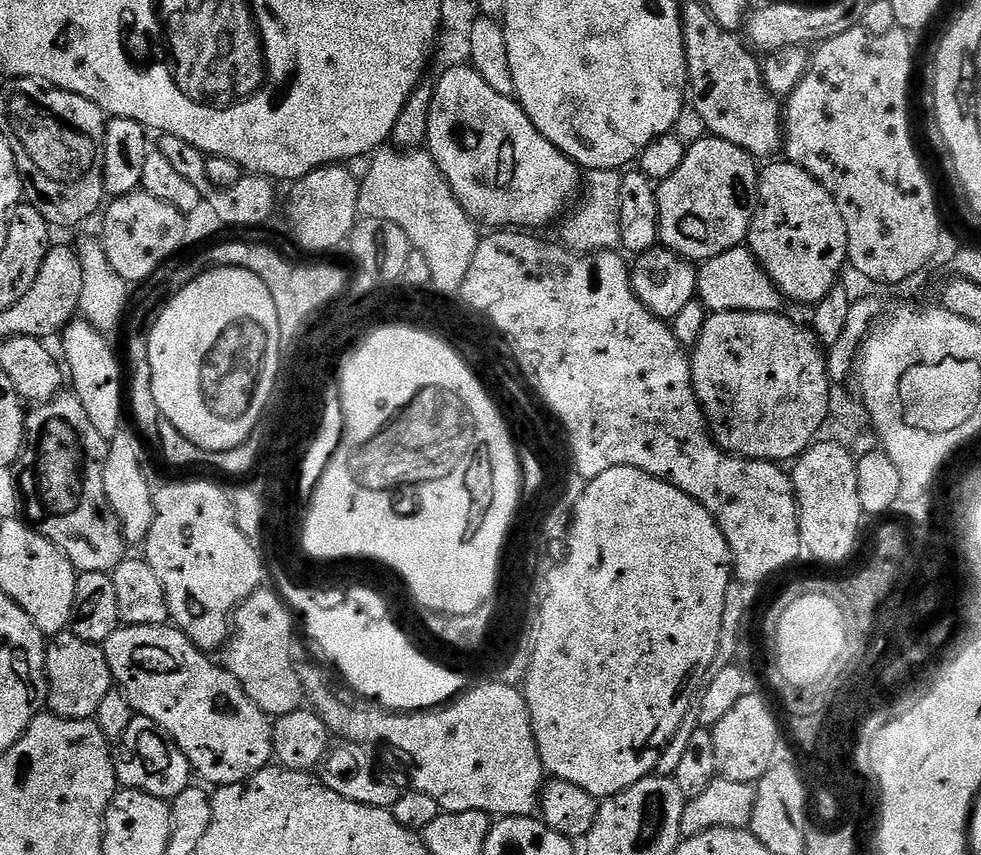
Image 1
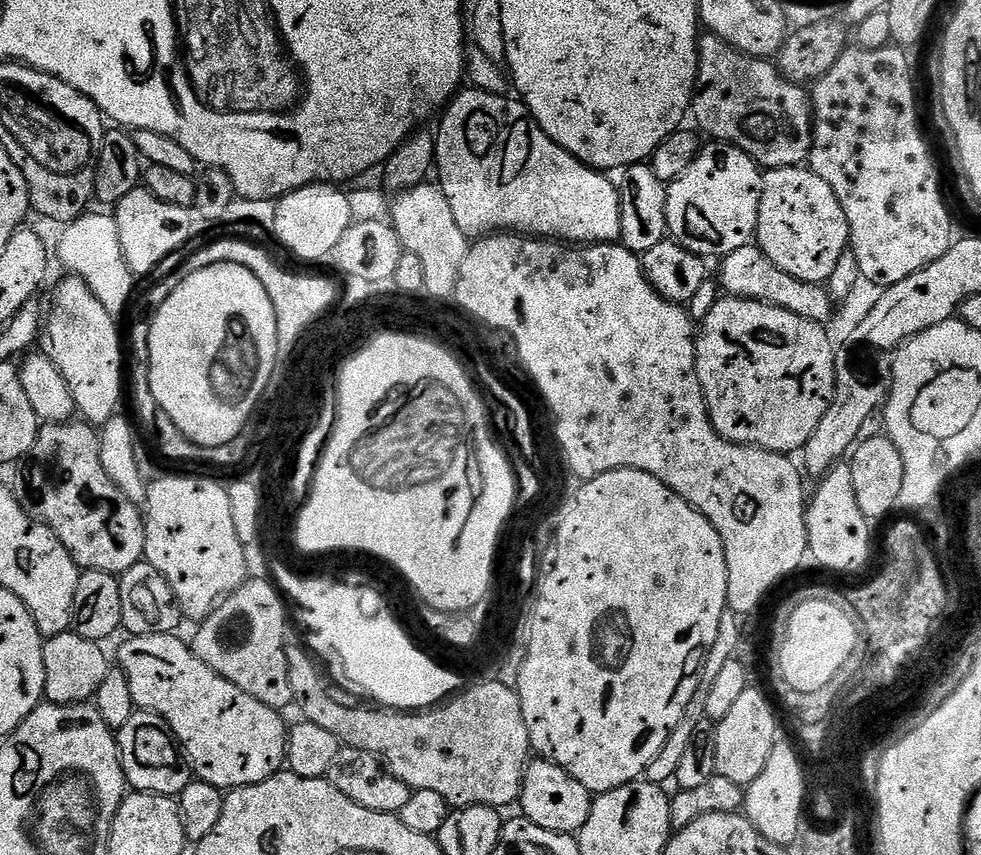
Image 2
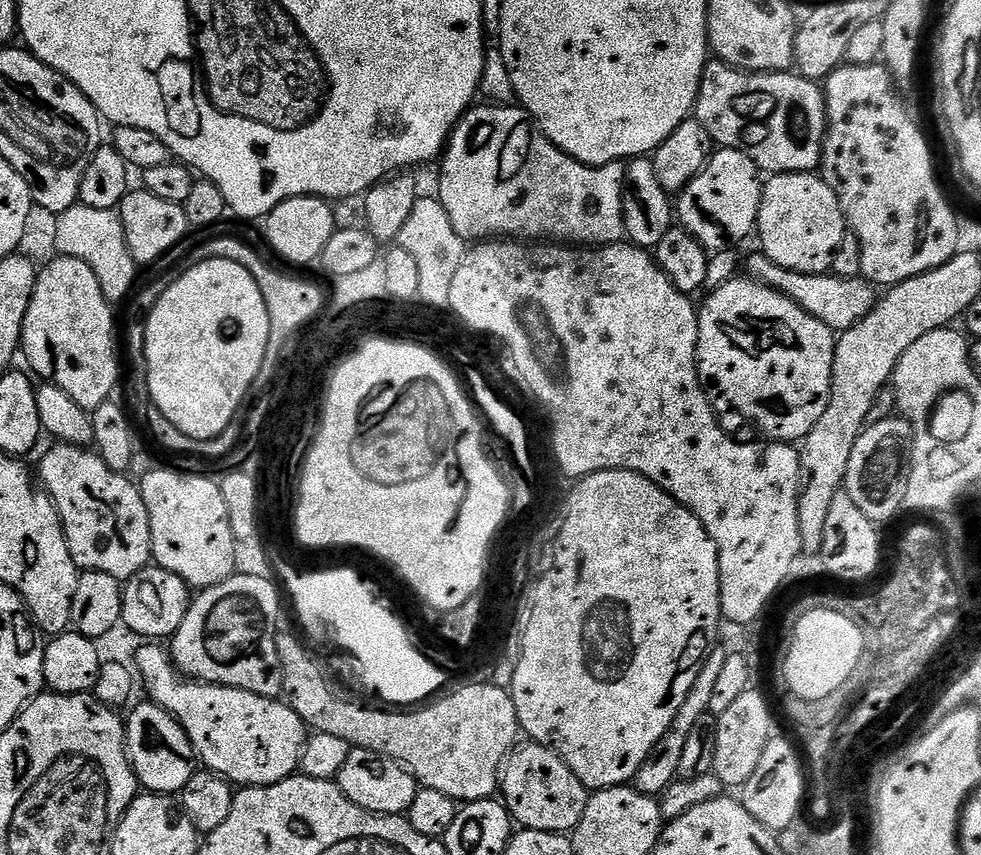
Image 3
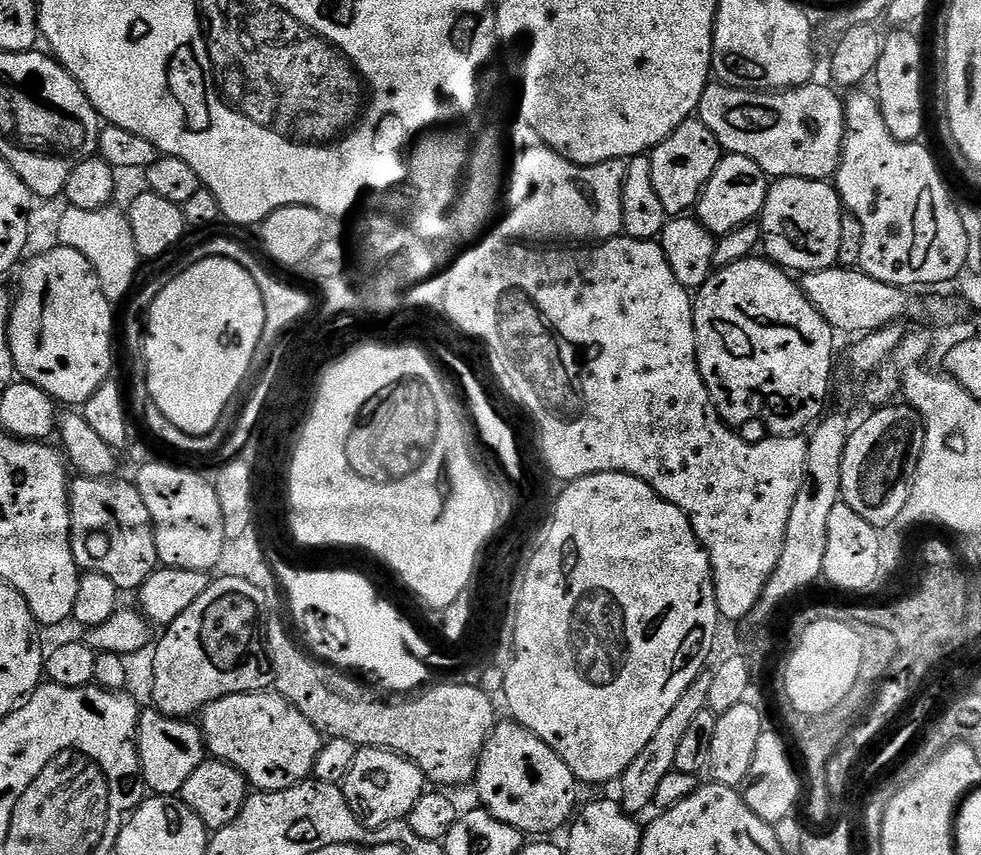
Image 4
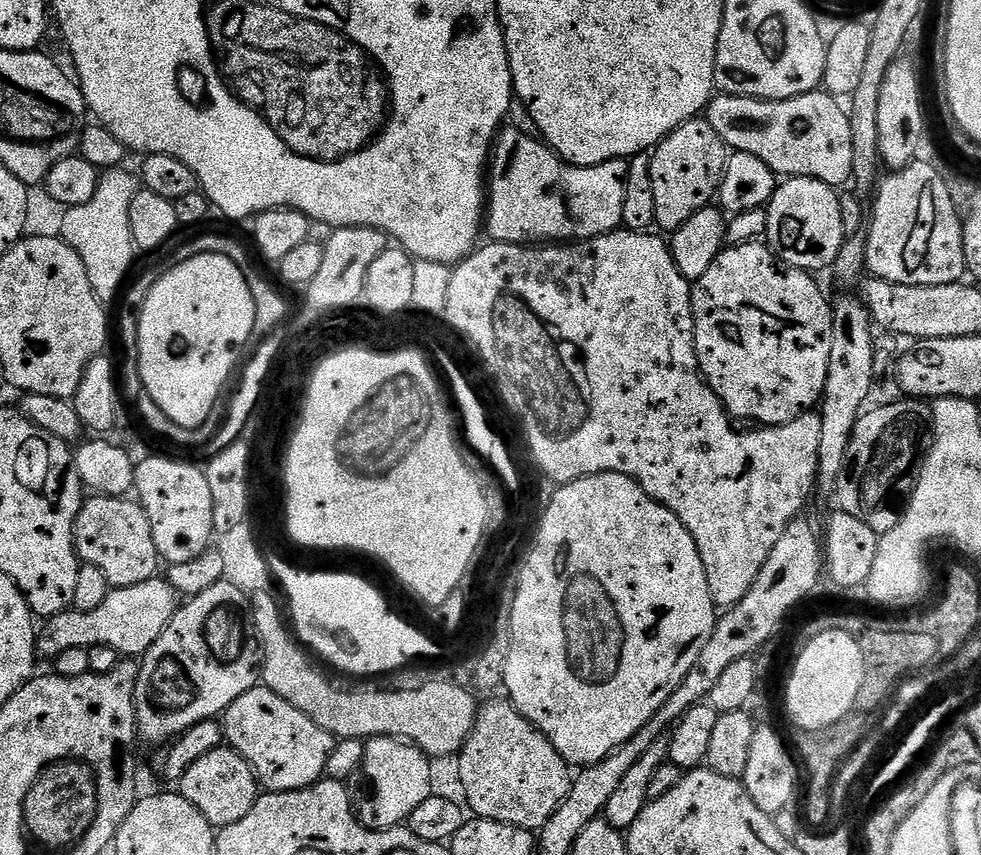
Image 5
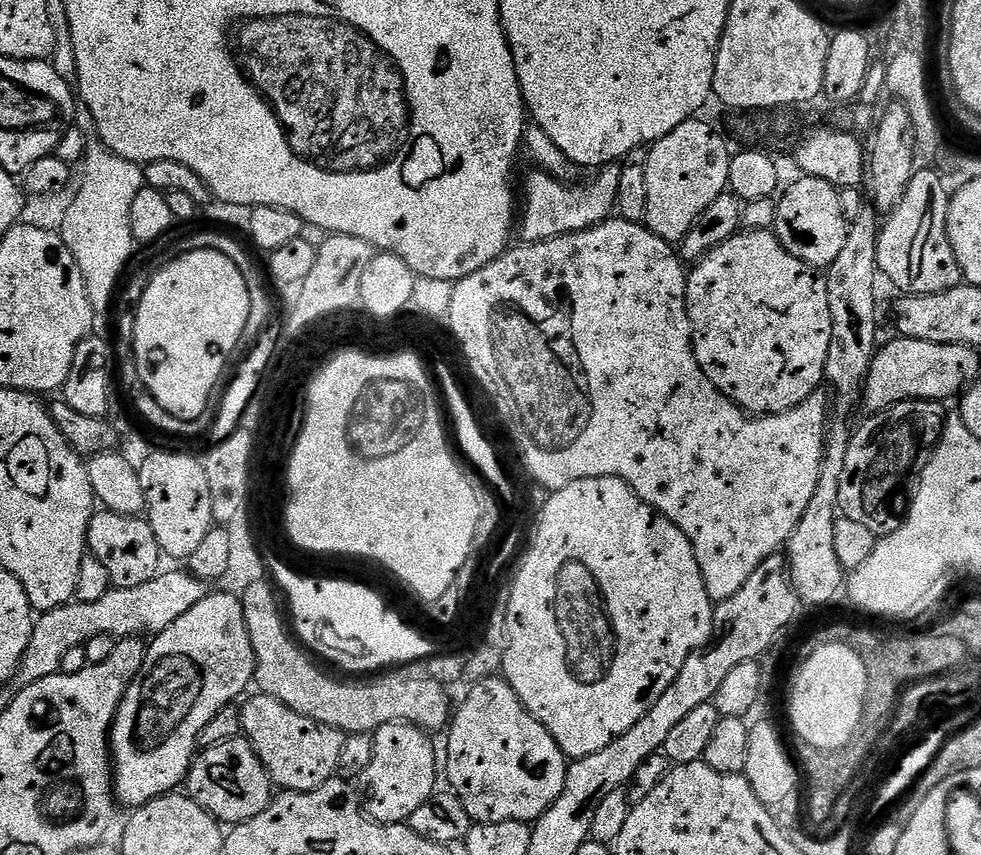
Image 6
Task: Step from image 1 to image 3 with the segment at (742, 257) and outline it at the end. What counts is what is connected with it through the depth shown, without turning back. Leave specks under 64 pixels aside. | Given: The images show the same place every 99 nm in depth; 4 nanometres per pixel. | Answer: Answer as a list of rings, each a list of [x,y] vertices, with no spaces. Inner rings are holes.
[[[756,250],[749,260],[747,257],[746,272],[751,279],[757,280],[759,284],[765,284],[767,288],[781,292],[783,296],[790,298],[794,303],[801,304],[811,316],[818,318],[818,322],[822,322],[836,334],[853,328],[859,320],[866,318],[866,314],[870,314],[878,299],[877,289],[863,278],[795,272],[789,268],[778,266],[760,250]]]

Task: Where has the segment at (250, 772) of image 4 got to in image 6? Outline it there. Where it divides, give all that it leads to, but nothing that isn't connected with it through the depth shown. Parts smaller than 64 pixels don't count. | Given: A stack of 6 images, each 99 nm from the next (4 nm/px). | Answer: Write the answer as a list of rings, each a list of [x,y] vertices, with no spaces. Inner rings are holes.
[[[255,695],[243,701],[240,727],[266,766],[273,785],[286,792],[309,792],[333,779],[340,771],[345,733],[314,722],[314,718],[298,714],[298,710],[290,710],[290,706],[278,702],[278,698]]]

